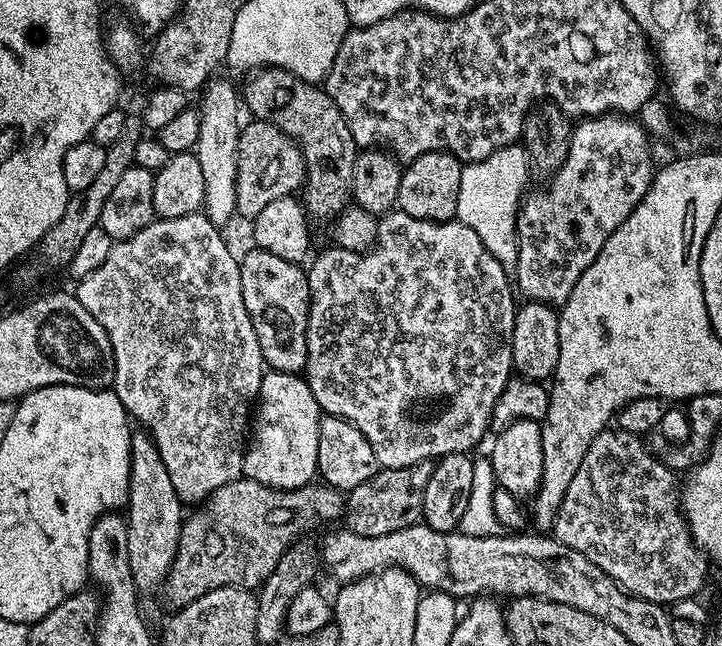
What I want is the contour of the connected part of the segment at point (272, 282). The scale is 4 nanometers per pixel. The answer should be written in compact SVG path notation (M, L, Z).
M258 247L251 251L239 257L242 302L246 302L246 314L250 314L254 334L258 334L258 346L264 355L265 365L278 372L303 373L310 306L308 273L300 264L278 258L278 254L270 254Z

